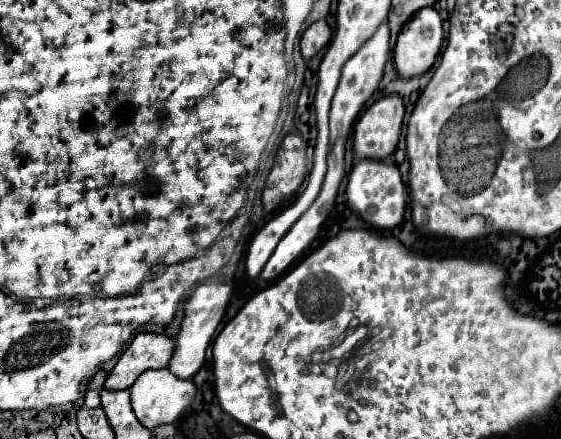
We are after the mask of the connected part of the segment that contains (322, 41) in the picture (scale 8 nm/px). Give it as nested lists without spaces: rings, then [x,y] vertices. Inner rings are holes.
[[[317,21],[311,27],[307,27],[301,35],[301,55],[305,59],[311,59],[313,55],[317,55],[321,49],[325,49],[331,41],[331,29],[325,21]]]

